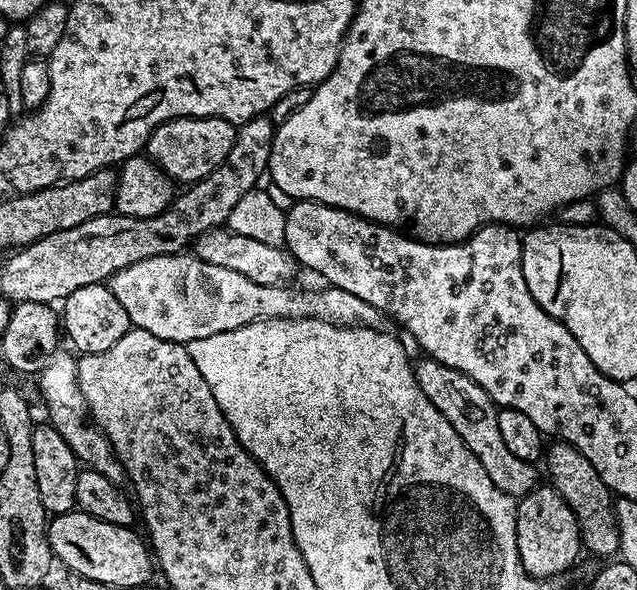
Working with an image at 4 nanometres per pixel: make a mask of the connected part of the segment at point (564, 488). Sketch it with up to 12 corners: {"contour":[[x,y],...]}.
{"contour":[[567,441],[544,453],[549,484],[578,520],[583,550],[610,559],[609,487]]}

